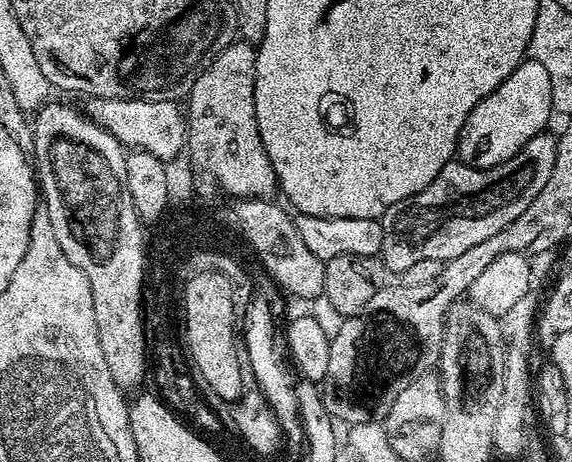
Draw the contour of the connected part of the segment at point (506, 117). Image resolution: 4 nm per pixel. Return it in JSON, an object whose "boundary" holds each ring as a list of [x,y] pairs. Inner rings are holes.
{"boundary":[[[527,58],[492,90],[492,94],[476,102],[458,136],[457,159],[473,168],[500,166],[500,162],[508,162],[508,158],[515,156],[528,138],[536,138],[536,134],[547,131],[546,123],[553,112],[552,78],[548,78],[548,70],[544,70],[540,62]]]}

